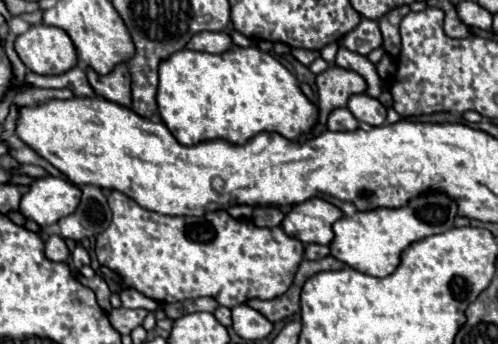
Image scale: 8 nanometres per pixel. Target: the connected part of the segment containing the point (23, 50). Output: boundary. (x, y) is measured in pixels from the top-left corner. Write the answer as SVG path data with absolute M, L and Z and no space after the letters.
M46 24L30 26L28 32L14 40L14 50L28 70L36 74L60 74L74 68L76 48L62 28L52 28Z

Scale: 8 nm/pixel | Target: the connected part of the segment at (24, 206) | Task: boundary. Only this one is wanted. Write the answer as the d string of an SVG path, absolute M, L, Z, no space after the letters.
M36 178L20 200L20 210L42 228L56 224L60 218L76 212L82 192L66 178Z

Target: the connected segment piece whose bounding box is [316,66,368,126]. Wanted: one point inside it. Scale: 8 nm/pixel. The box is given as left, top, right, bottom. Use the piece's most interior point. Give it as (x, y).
(335, 86)

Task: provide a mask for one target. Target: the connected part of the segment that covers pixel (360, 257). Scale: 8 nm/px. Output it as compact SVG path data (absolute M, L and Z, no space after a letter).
M432 190L408 200L408 204L400 208L376 208L376 210L356 212L350 218L340 218L332 226L334 240L330 244L330 252L334 258L342 260L344 264L348 264L358 272L384 278L398 268L400 256L410 244L454 228L456 218L458 218L456 200L444 192Z

